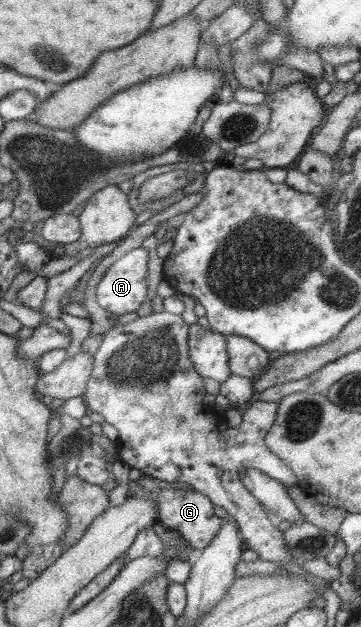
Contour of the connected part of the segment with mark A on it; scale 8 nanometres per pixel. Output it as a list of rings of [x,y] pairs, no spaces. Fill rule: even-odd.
[[[133,248],[102,274],[95,286],[96,303],[107,312],[135,312],[147,296],[147,250]]]

